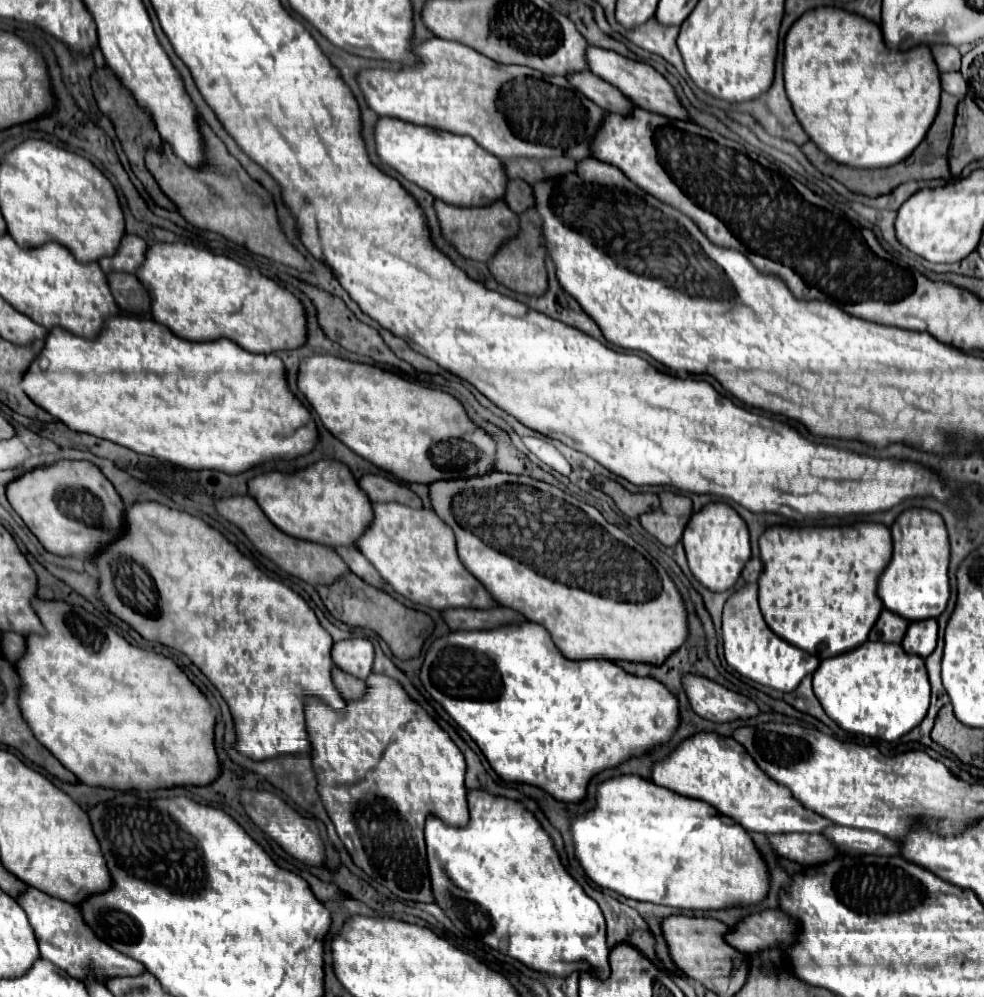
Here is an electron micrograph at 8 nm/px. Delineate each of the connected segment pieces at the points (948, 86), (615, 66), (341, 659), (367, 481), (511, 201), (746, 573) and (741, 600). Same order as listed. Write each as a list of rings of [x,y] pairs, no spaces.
[[[941,73],[941,85],[943,85],[943,91],[947,93],[955,93],[959,97],[963,97],[967,93],[967,81],[961,77],[961,73]]]
[[[589,47],[587,49],[587,57],[589,57],[589,67],[595,75],[599,75],[601,79],[609,81],[611,85],[619,87],[631,101],[637,103],[637,107],[651,111],[651,113],[659,113],[663,117],[669,119],[683,119],[683,121],[691,121],[689,119],[689,111],[683,107],[683,103],[679,101],[673,85],[659,73],[655,71],[651,65],[641,63],[641,61],[633,61],[627,59],[615,51],[607,51],[607,49],[597,49],[597,47]]]
[[[345,639],[345,641],[337,641],[331,649],[333,655],[333,663],[357,677],[357,679],[369,679],[371,671],[373,671],[373,645],[369,639]]]
[[[365,475],[359,479],[359,485],[363,487],[363,491],[369,495],[373,503],[401,503],[415,509],[423,507],[421,499],[409,487],[399,485],[387,477]]]
[[[519,179],[517,181],[509,181],[507,193],[505,193],[505,201],[515,213],[523,213],[523,211],[535,207],[535,197],[533,197],[531,187],[527,183],[519,181]]]
[[[759,557],[749,559],[741,575],[743,575],[743,579],[745,579],[747,583],[757,583],[757,579],[759,579],[759,575],[761,575],[761,559],[759,559]]]
[[[745,585],[727,599],[723,609],[723,645],[725,659],[737,673],[785,693],[793,691],[805,675],[819,667],[819,659],[783,641],[767,627],[757,605],[757,585]]]

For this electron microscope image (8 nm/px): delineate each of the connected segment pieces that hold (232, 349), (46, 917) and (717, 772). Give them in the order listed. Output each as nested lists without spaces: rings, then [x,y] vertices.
[[[125,315],[111,317],[111,319],[107,319],[107,323],[97,339],[77,337],[61,327],[51,329],[47,335],[47,341],[45,341],[45,349],[41,351],[39,359],[35,359],[35,363],[31,363],[31,367],[27,369],[27,373],[21,381],[21,387],[31,397],[33,403],[37,403],[45,411],[49,411],[51,415],[61,419],[67,427],[71,427],[75,431],[83,431],[83,433],[95,435],[99,439],[113,441],[117,445],[133,449],[135,453],[149,455],[149,457],[155,457],[155,459],[161,459],[161,461],[167,461],[167,463],[173,463],[173,465],[179,465],[179,467],[191,469],[191,471],[215,469],[215,471],[223,471],[229,475],[237,475],[237,473],[253,469],[253,467],[257,467],[265,461],[271,461],[271,459],[291,461],[301,455],[307,455],[319,439],[317,423],[315,423],[313,415],[309,413],[309,409],[291,393],[289,383],[287,383],[285,365],[277,355],[253,355],[229,339],[193,343],[187,339],[179,339],[177,335],[171,333],[169,327],[165,327],[157,321],[151,321],[151,319],[135,319],[135,317],[125,317]]]
[[[33,887],[23,897],[19,897],[19,905],[25,909],[29,923],[35,929],[41,957],[55,963],[59,969],[63,969],[71,977],[81,981],[91,971],[97,973],[99,977],[123,977],[123,975],[135,977],[145,971],[143,963],[119,953],[117,949],[111,949],[107,943],[103,943],[103,939],[97,939],[93,929],[83,921],[79,907],[67,901],[49,897],[47,893],[37,891]]]
[[[699,733],[687,741],[683,741],[667,759],[653,767],[653,783],[667,787],[683,797],[695,797],[699,801],[711,803],[717,811],[737,821],[747,831],[765,833],[765,835],[785,835],[785,833],[823,833],[831,821],[815,815],[815,811],[801,807],[801,803],[791,795],[789,787],[779,785],[775,779],[769,779],[765,771],[755,767],[755,761],[745,751],[741,743],[733,737],[721,737],[717,733]]]

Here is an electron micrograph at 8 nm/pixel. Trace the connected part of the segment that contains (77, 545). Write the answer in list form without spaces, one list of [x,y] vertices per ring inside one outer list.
[[[53,461],[39,467],[33,467],[31,471],[19,475],[17,479],[7,483],[7,499],[15,513],[25,521],[29,531],[41,541],[41,545],[57,555],[77,555],[85,563],[91,561],[91,555],[103,545],[111,543],[121,531],[123,531],[123,503],[117,491],[113,489],[111,481],[101,473],[97,465],[91,461]]]

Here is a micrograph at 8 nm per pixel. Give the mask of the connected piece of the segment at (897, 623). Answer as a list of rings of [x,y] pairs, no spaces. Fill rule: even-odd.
[[[883,609],[877,623],[873,625],[869,633],[869,641],[887,641],[887,643],[901,643],[905,631],[909,627],[909,621],[901,615],[895,615],[893,611]]]

